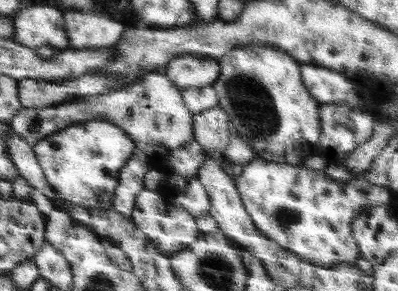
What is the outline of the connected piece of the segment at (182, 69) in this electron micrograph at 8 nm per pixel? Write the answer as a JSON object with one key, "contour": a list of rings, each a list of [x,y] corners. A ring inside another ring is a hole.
{"contour":[[[181,55],[164,68],[165,76],[179,89],[212,86],[219,78],[219,61],[206,56]]]}

